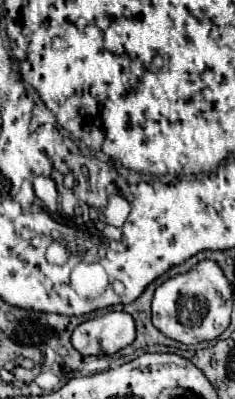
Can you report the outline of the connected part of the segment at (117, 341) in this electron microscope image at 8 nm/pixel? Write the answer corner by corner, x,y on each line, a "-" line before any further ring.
109,311
81,323
71,337
81,355
113,355
135,341
135,321
125,311

